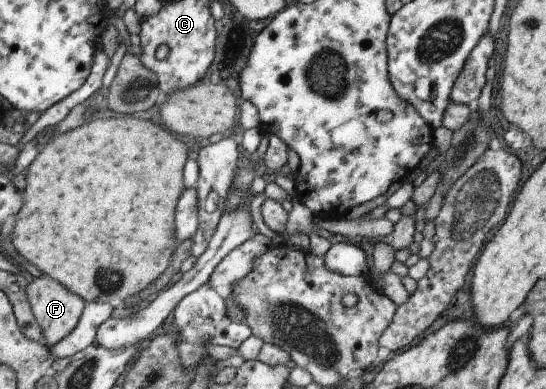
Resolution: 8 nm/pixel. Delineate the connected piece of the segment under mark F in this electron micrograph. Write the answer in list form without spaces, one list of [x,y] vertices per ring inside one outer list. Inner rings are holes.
[[[41,274],[40,277],[32,277],[31,281],[26,283],[24,294],[35,321],[42,329],[42,338],[47,347],[70,333],[76,326],[86,304],[79,296],[67,291],[66,287],[45,274]]]

